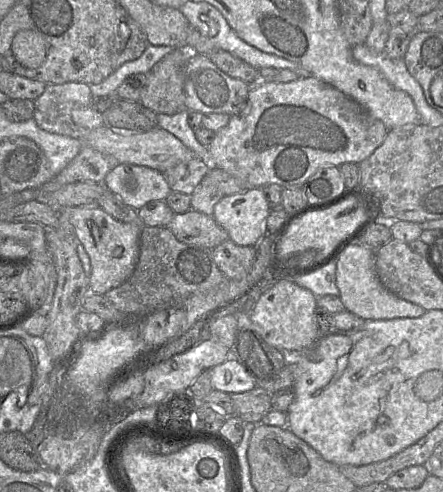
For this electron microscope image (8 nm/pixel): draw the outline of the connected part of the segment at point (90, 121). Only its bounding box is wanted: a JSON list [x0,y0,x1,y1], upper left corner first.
[33,83,105,139]

